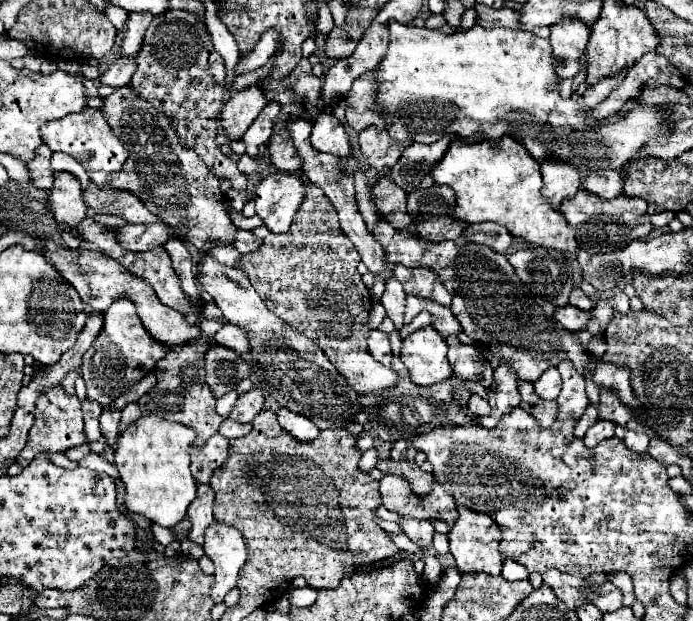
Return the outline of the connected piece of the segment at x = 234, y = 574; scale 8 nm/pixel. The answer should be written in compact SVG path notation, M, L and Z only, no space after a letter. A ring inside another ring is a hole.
M217 522L205 530L203 550L215 564L211 598L215 604L221 604L223 598L239 584L241 570L247 560L245 540L237 528Z

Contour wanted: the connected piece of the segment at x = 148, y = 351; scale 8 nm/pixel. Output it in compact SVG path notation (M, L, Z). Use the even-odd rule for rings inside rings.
M121 298L109 306L103 314L103 328L93 340L91 348L83 354L81 372L87 384L87 398L97 400L101 406L111 406L111 402L125 394L133 384L145 378L157 364L159 358L165 358L169 346L155 340L143 326L133 302Z

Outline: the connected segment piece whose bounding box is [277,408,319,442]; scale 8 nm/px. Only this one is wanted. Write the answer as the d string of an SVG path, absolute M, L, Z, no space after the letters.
M279 408L277 412L277 418L279 418L279 424L289 432L293 434L295 438L303 440L303 442L309 442L309 440L315 440L319 436L319 428L305 416L301 414L295 414L287 408Z

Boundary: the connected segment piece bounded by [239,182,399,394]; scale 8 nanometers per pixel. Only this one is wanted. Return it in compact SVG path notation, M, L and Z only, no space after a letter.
M309 182L305 202L297 212L293 226L283 234L269 234L257 252L243 254L239 266L245 270L249 282L253 282L253 288L259 292L269 310L273 310L277 316L281 316L281 320L289 322L291 326L297 326L297 330L303 330L305 336L313 338L317 346L321 346L321 350L329 356L331 364L347 378L347 382L357 392L371 394L395 388L395 384L399 382L399 374L393 368L377 362L367 350L367 316L371 310L371 294L369 288L361 282L361 274L357 272L359 262L361 256L357 254L353 242L349 242L349 238L339 228L337 210L333 210L333 204L325 196L325 192Z

